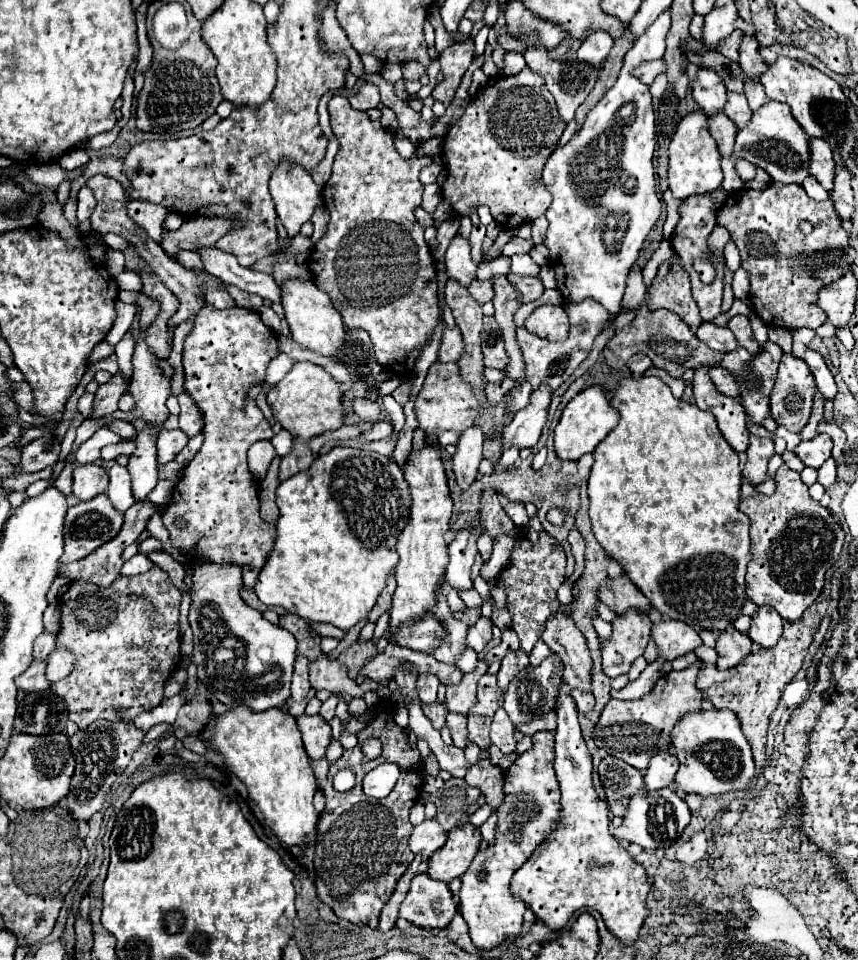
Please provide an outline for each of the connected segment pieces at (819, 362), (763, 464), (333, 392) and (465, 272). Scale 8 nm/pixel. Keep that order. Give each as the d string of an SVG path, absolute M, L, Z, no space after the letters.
M808 349L804 353L804 361L808 363L808 367L810 367L810 371L812 371L814 379L816 379L816 385L818 385L822 397L826 401L832 401L836 397L836 381L832 377L832 373L828 371L822 355L816 353L816 351L812 351L812 349Z
M750 437L750 445L746 449L746 465L742 475L756 487L768 479L768 461L774 455L774 441Z
M310 361L294 363L294 367L284 375L280 383L276 383L268 393L266 401L274 413L274 419L298 441L308 441L314 435L334 431L344 423L344 409L340 405L344 387L336 383L320 365Z
M456 235L446 249L446 273L450 279L456 279L462 287L468 287L476 279L476 265L470 257L470 245L464 237Z

